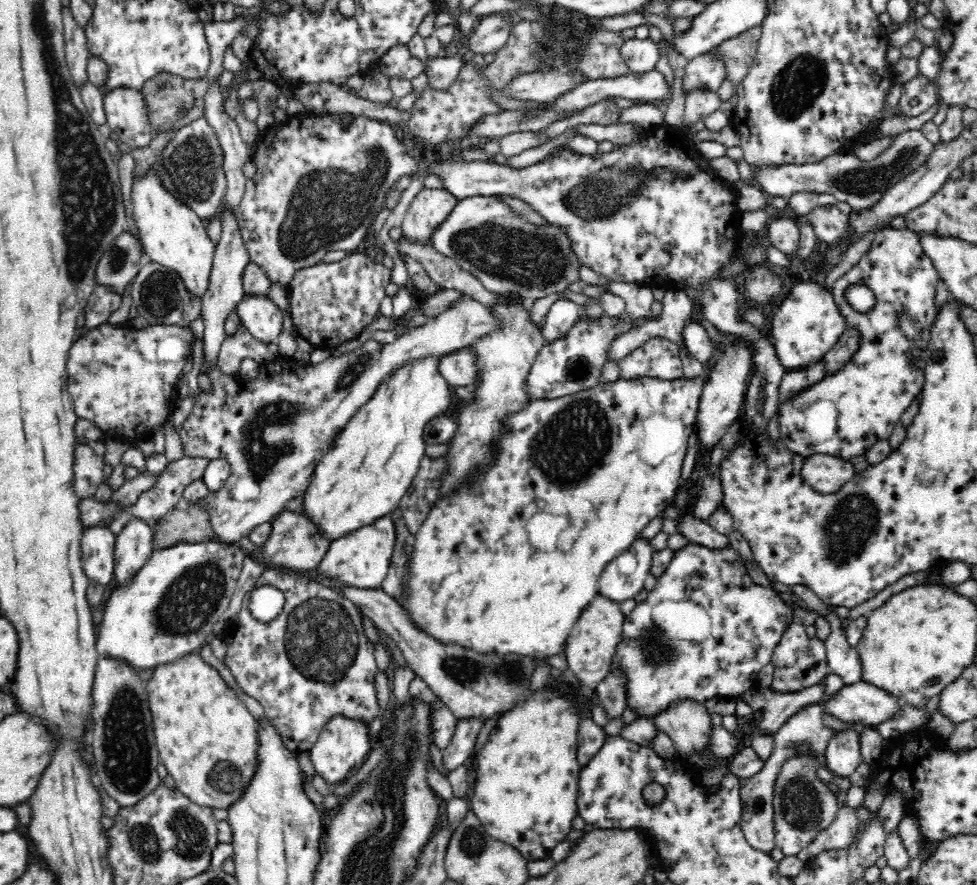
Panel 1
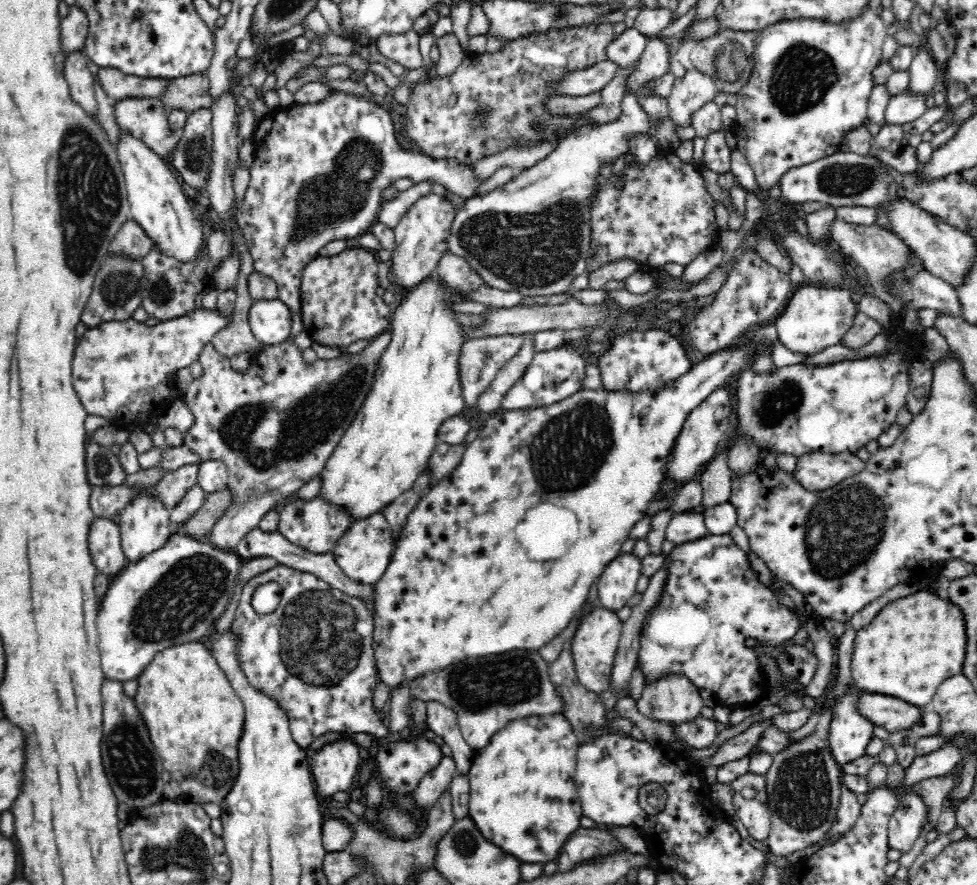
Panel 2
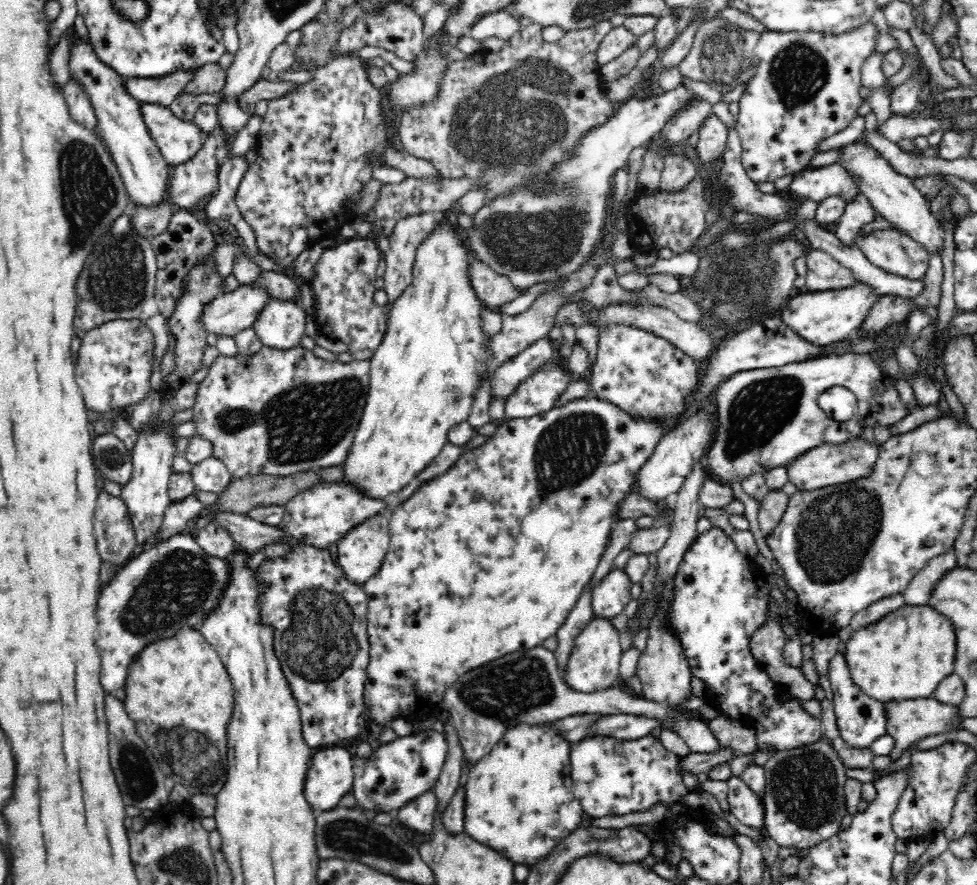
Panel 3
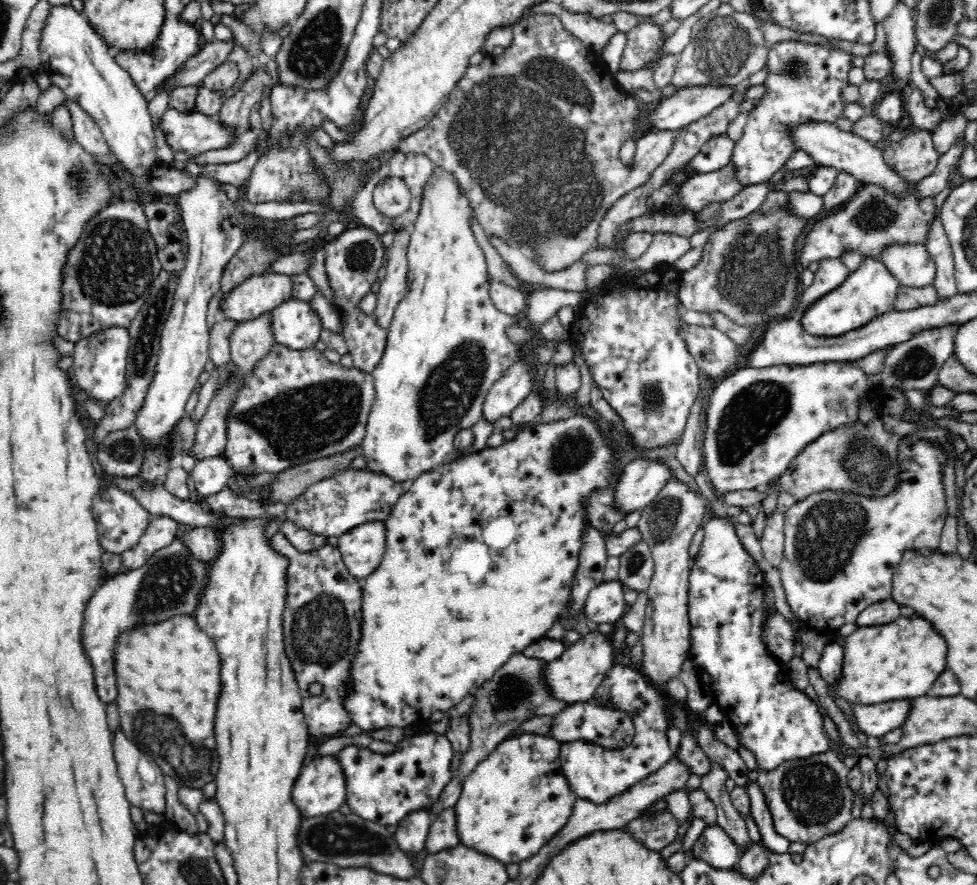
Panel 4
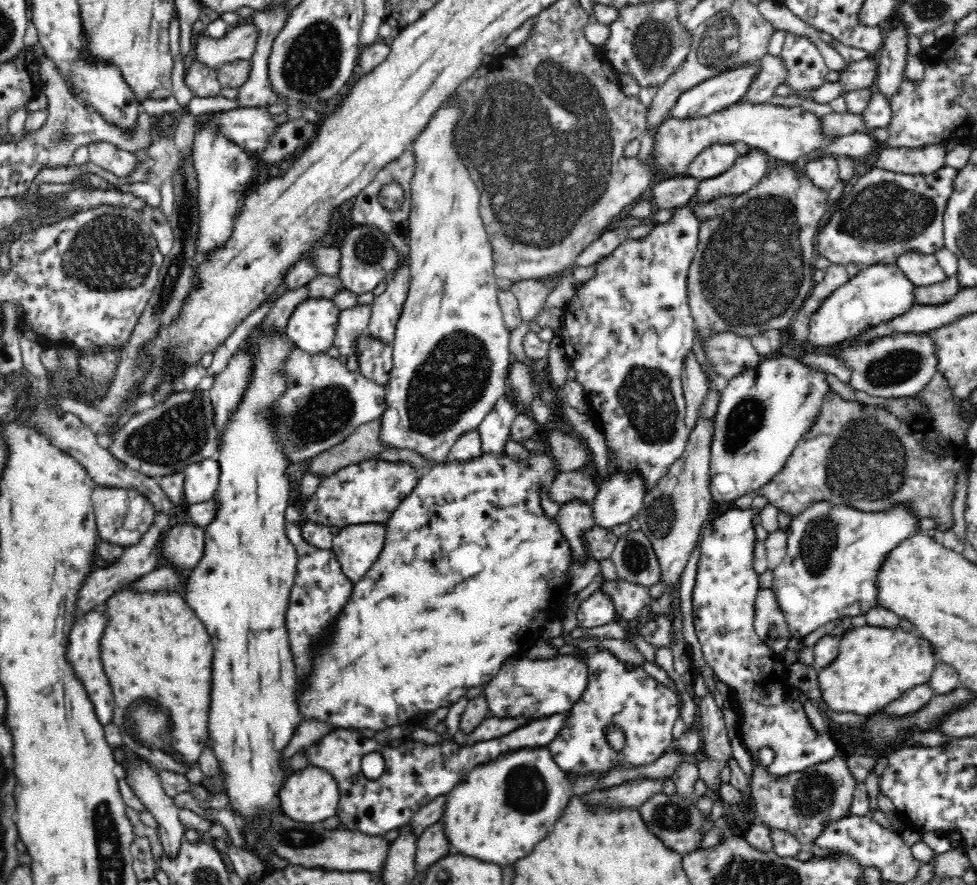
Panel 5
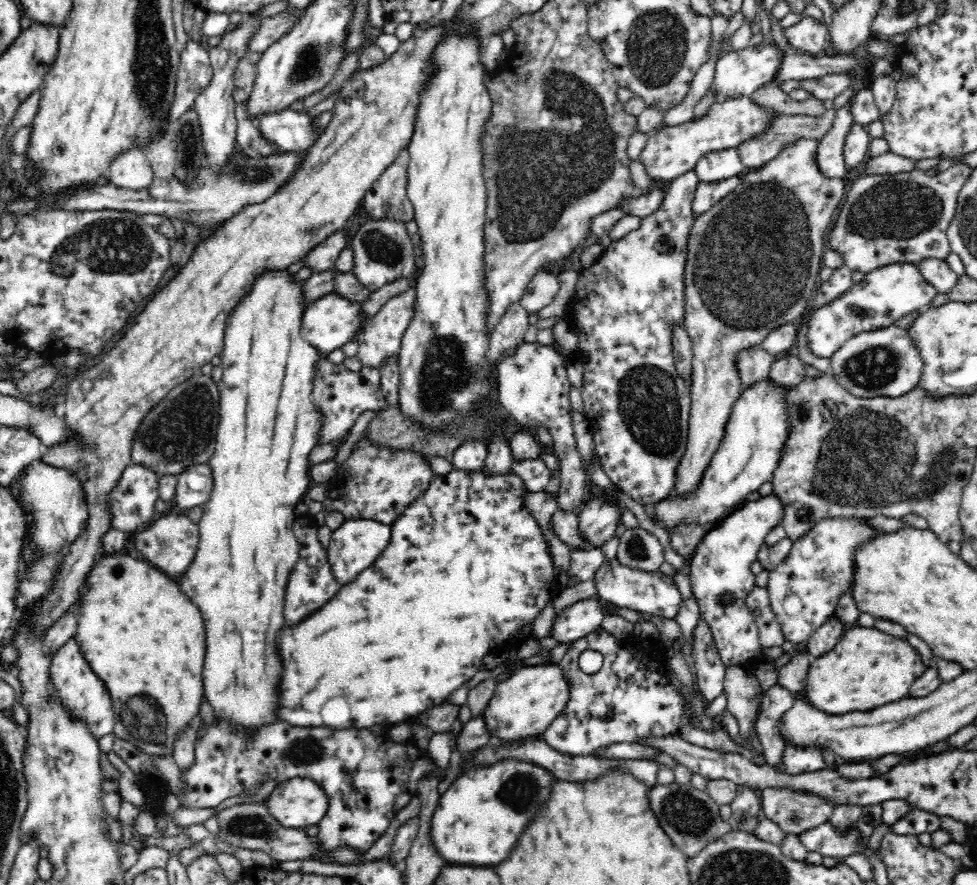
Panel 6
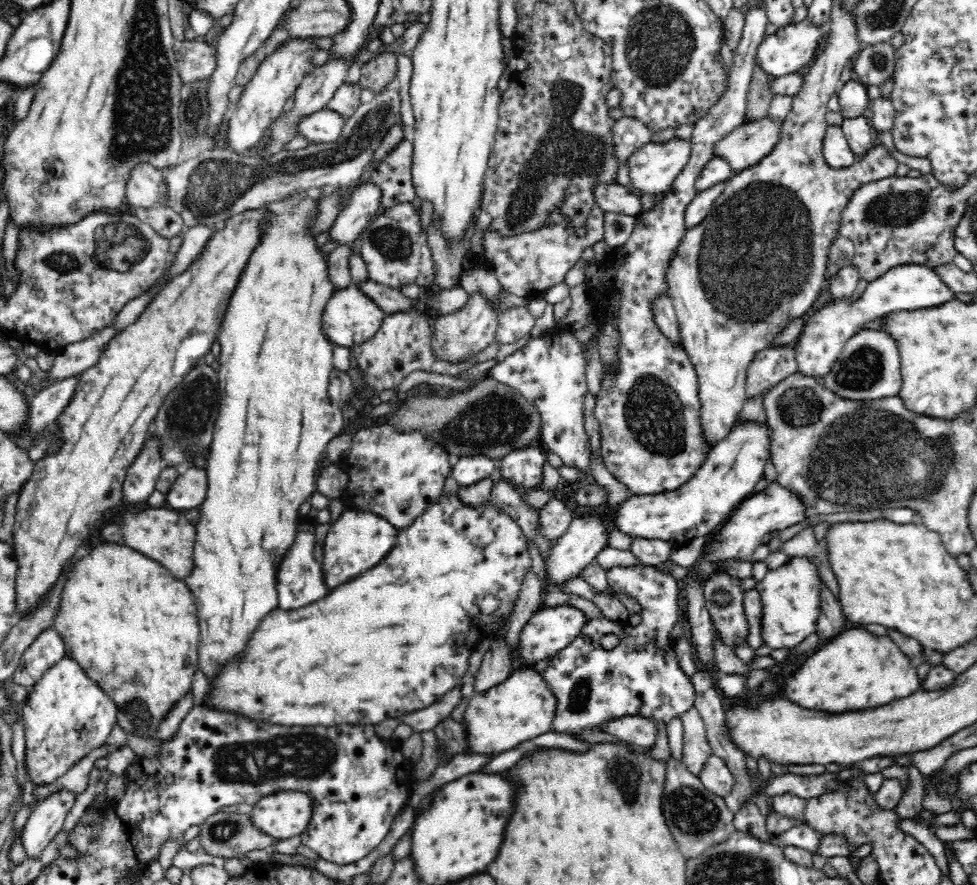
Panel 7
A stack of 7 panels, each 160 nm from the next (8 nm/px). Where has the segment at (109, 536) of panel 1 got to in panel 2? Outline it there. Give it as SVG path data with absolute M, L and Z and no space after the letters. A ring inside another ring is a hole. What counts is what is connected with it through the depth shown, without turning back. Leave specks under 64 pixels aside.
M96 517L89 532L89 549L98 572L116 576L128 563L122 551L119 524L111 517Z

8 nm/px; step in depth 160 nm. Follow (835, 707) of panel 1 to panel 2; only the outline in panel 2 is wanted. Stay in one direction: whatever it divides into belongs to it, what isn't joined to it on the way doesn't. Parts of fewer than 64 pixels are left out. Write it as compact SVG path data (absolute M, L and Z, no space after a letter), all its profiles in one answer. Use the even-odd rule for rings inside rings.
M865 692L860 696L860 711L889 733L910 731L914 724L922 720L923 709L892 696L868 695Z

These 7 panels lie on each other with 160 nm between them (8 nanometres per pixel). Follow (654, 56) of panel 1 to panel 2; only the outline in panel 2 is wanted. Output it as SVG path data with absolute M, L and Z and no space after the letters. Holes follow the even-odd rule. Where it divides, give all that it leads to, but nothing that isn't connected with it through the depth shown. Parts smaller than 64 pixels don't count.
M625 28L618 36L615 36L605 48L608 59L626 68L634 60L641 56L647 37L640 34L636 28Z

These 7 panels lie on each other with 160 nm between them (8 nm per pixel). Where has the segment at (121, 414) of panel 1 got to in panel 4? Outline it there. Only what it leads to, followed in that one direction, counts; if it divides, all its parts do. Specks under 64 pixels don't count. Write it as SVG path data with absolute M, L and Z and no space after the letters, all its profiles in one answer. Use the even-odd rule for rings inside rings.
M273 272L253 277L224 296L220 300L220 310L226 320L243 323L293 299L294 290L295 276L292 274ZM112 328L104 333L88 336L88 339L80 340L73 352L74 376L79 386L88 397L99 404L104 404L122 396L125 387L124 371L127 361L127 352L130 342L128 330Z

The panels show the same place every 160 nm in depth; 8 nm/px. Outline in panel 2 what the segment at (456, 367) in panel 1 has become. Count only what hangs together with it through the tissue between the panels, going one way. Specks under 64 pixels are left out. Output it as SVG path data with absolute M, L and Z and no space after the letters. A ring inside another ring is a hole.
M500 334L500 336L484 336L484 338L470 339L462 346L460 354L460 381L462 381L463 398L466 408L476 410L478 402L486 388L496 378L497 371L506 366L524 346L527 334Z

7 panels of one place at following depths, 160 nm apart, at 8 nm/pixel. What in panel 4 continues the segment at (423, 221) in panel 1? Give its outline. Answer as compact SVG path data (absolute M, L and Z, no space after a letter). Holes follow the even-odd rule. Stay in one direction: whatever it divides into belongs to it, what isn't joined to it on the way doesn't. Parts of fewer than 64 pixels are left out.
M400 230L395 233L392 245L386 250L386 276L380 282L376 298L378 302L371 316L376 320L376 325L386 332L391 328L395 309L407 292L409 238L408 230Z

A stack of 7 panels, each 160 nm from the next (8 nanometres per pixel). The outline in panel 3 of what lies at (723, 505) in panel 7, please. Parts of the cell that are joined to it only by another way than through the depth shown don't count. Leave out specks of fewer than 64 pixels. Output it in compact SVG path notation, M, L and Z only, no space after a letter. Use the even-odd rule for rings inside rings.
M846 352L840 355L828 354L824 357L816 357L815 360L732 373L732 376L724 379L713 390L718 428L716 428L714 442L711 442L708 454L705 455L708 470L712 474L716 474L720 480L726 480L725 482L742 482L744 478L748 478L752 474L766 474L772 468L786 467L792 460L824 441L839 443L860 437L866 427L874 428L878 424L894 425L902 418L923 408L920 405L908 408L900 400L898 391L894 387L895 384L896 377L890 376L888 372L884 371L870 353L856 352ZM833 386L843 386L856 396L858 411L850 420L842 422L832 420L820 409L819 398L822 392L826 392Z

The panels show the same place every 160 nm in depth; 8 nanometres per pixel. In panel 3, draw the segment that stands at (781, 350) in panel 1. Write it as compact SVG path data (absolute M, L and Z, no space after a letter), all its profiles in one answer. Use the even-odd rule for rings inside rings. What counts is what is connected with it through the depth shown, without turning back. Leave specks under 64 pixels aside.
M856 280L850 288L807 293L790 298L780 309L779 315L795 332L816 345L832 345L842 342L859 330L879 302L879 292L869 282Z

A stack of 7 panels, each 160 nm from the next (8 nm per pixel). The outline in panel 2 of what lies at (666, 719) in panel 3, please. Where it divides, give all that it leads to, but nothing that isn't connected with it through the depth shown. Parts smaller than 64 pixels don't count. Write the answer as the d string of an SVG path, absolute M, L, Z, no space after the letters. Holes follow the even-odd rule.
M532 650L504 652L498 656L468 658L450 670L412 680L411 696L420 704L438 701L456 713L457 725L466 743L476 754L491 744L492 736L514 720L528 716L564 715L564 697L550 679L549 664ZM478 676L478 678L474 678Z

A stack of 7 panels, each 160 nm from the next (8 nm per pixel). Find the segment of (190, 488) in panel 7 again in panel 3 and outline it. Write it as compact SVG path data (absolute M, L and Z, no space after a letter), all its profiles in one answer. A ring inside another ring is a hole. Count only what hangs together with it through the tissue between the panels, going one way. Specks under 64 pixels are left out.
M214 455L192 465L190 473L195 488L204 493L215 492L220 494L234 480L226 464Z

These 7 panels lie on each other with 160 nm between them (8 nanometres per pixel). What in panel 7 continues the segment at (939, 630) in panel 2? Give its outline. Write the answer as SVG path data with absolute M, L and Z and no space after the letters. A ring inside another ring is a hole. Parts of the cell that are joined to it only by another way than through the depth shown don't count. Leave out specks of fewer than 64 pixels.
M864 628L844 630L838 638L806 658L794 672L789 669L781 683L784 688L780 694L784 694L788 702L832 714L884 706L898 698L912 696L921 688L916 663L898 650L888 635L876 635Z

